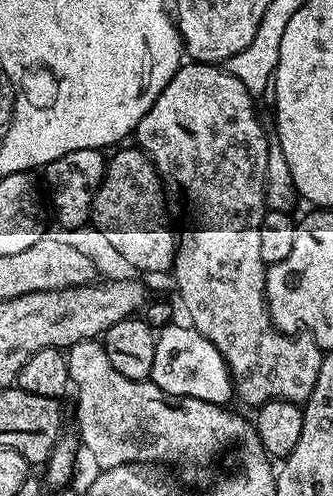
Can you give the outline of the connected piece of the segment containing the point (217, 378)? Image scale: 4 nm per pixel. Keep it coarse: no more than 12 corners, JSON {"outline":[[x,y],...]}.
{"outline":[[191,325],[157,333],[150,381],[179,398],[228,406],[232,377]]}

